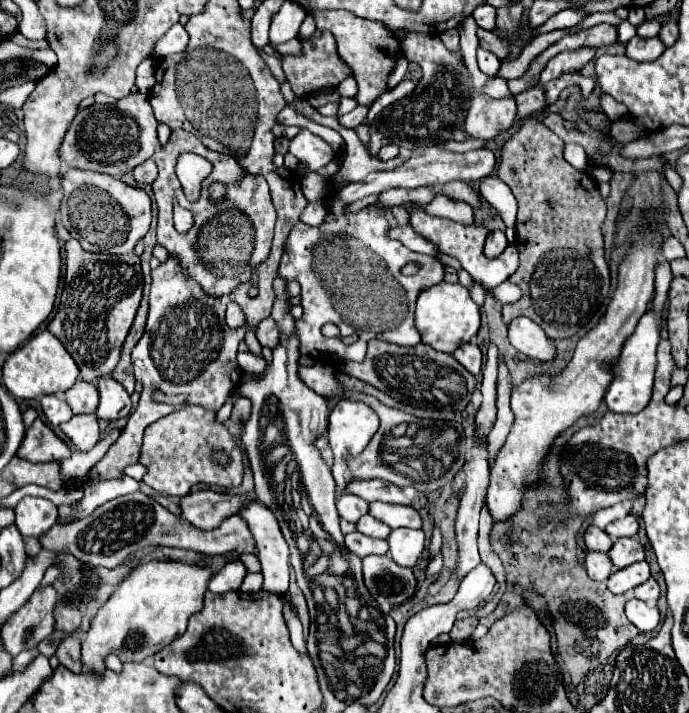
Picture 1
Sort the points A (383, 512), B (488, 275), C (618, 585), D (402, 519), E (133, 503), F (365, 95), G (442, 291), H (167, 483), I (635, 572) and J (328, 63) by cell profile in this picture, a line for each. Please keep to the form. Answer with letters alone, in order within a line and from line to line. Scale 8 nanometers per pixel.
A D
B
C I
E
F
G
H
J

